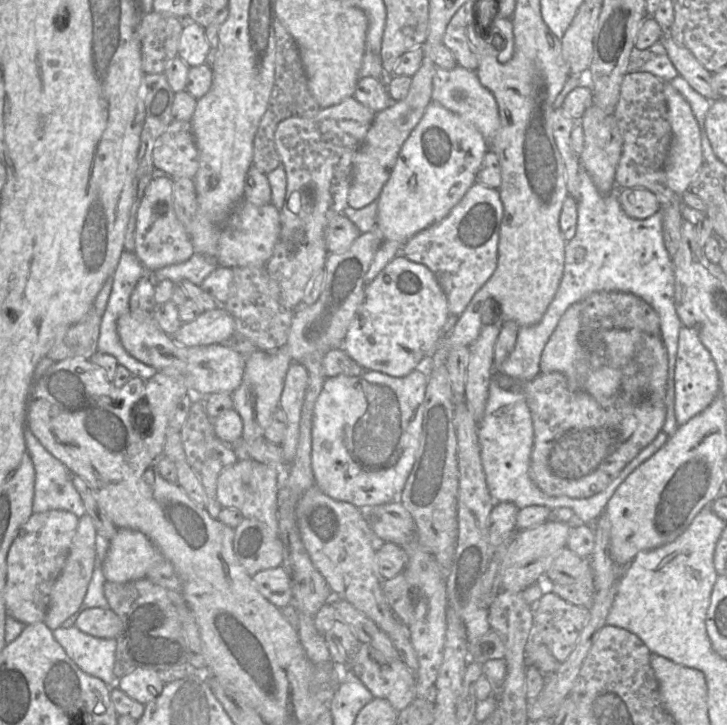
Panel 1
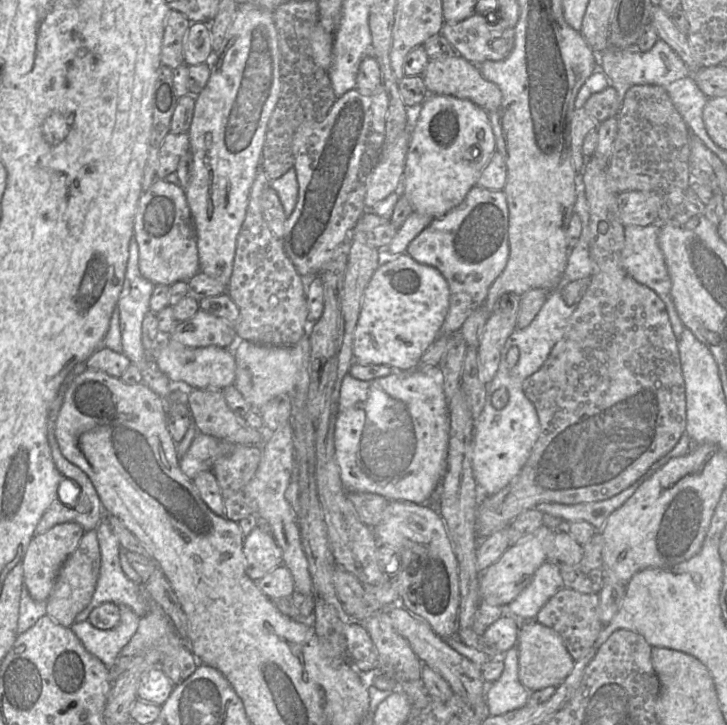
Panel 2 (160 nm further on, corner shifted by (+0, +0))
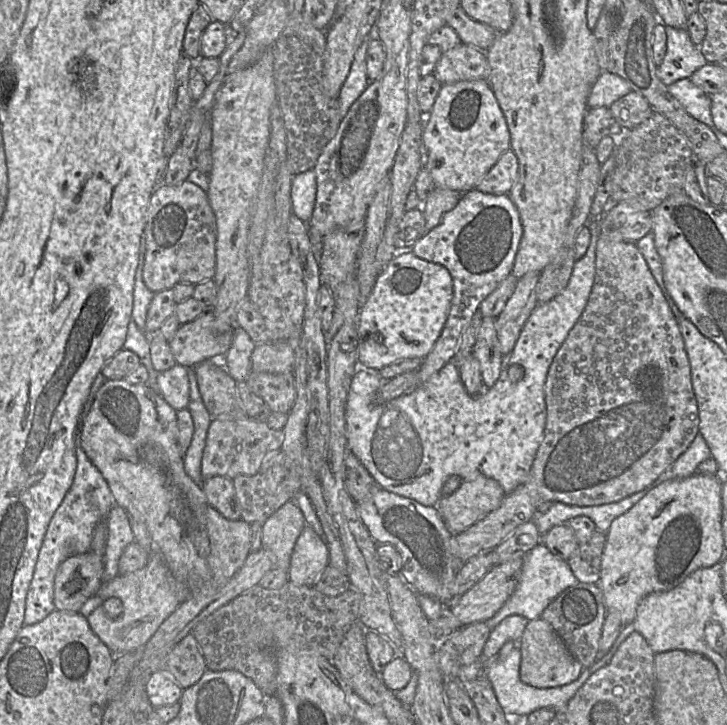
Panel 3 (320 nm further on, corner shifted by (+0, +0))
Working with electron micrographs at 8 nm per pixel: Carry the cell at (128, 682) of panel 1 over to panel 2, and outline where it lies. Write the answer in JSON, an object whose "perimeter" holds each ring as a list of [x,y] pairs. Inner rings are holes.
{"perimeter":[[[160,667],[149,669],[140,679],[137,698],[145,703],[163,705],[170,696],[174,684]]]}

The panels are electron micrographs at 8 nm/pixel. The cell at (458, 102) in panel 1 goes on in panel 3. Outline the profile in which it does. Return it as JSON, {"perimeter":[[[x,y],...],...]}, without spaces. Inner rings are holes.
{"perimeter":[[[460,43],[442,54],[433,75],[442,85],[472,80],[489,82],[490,67],[486,51]]]}

